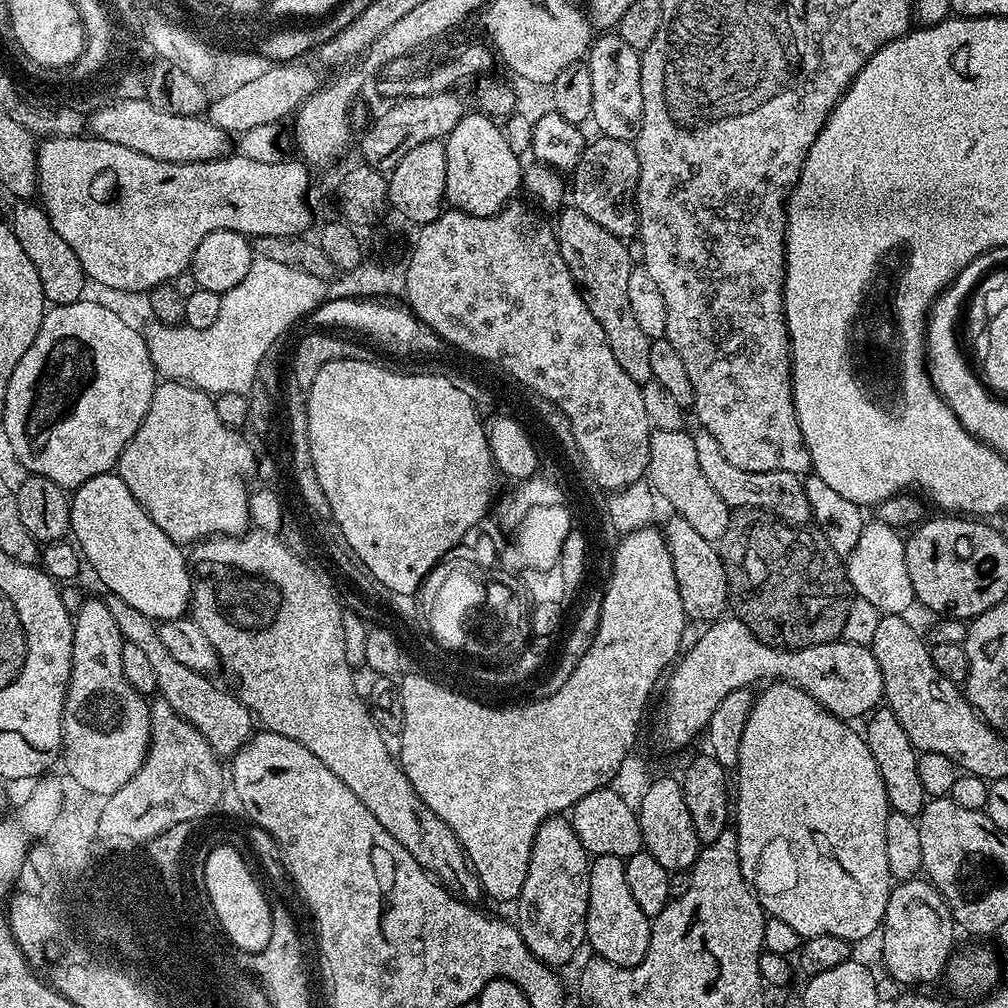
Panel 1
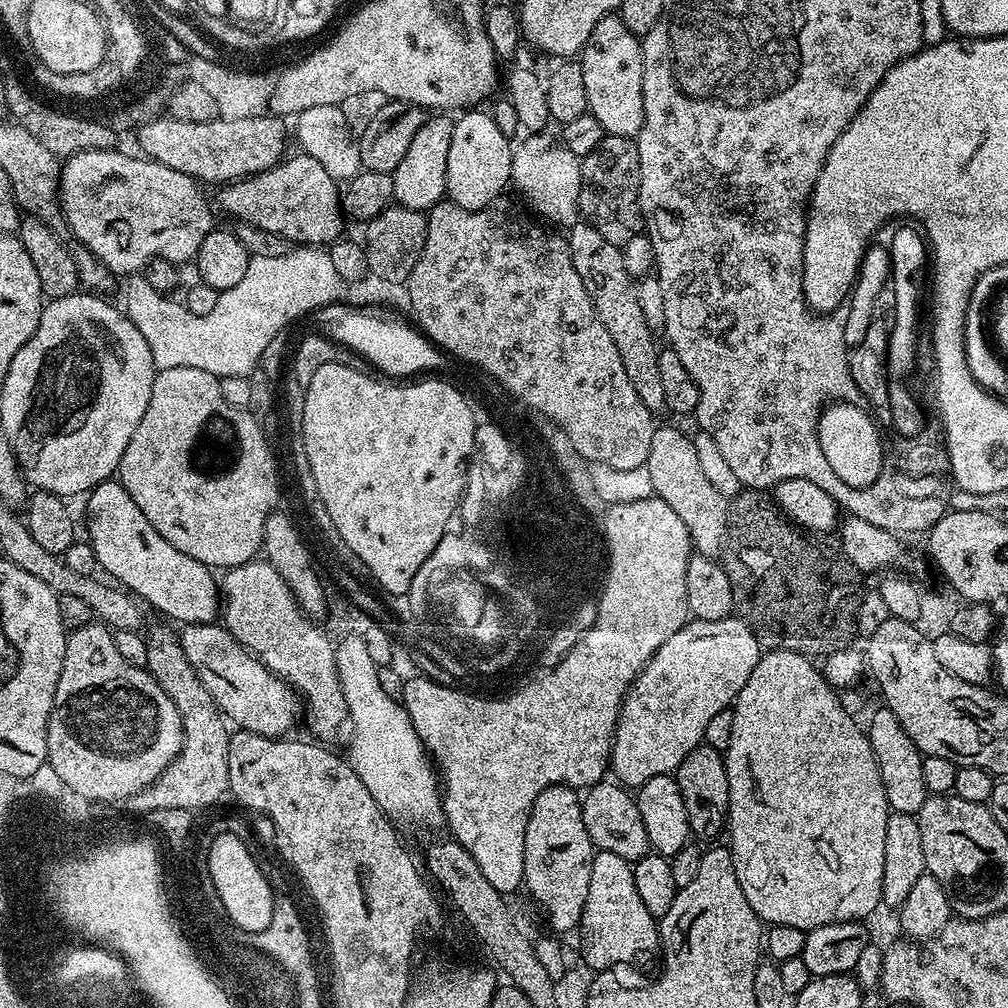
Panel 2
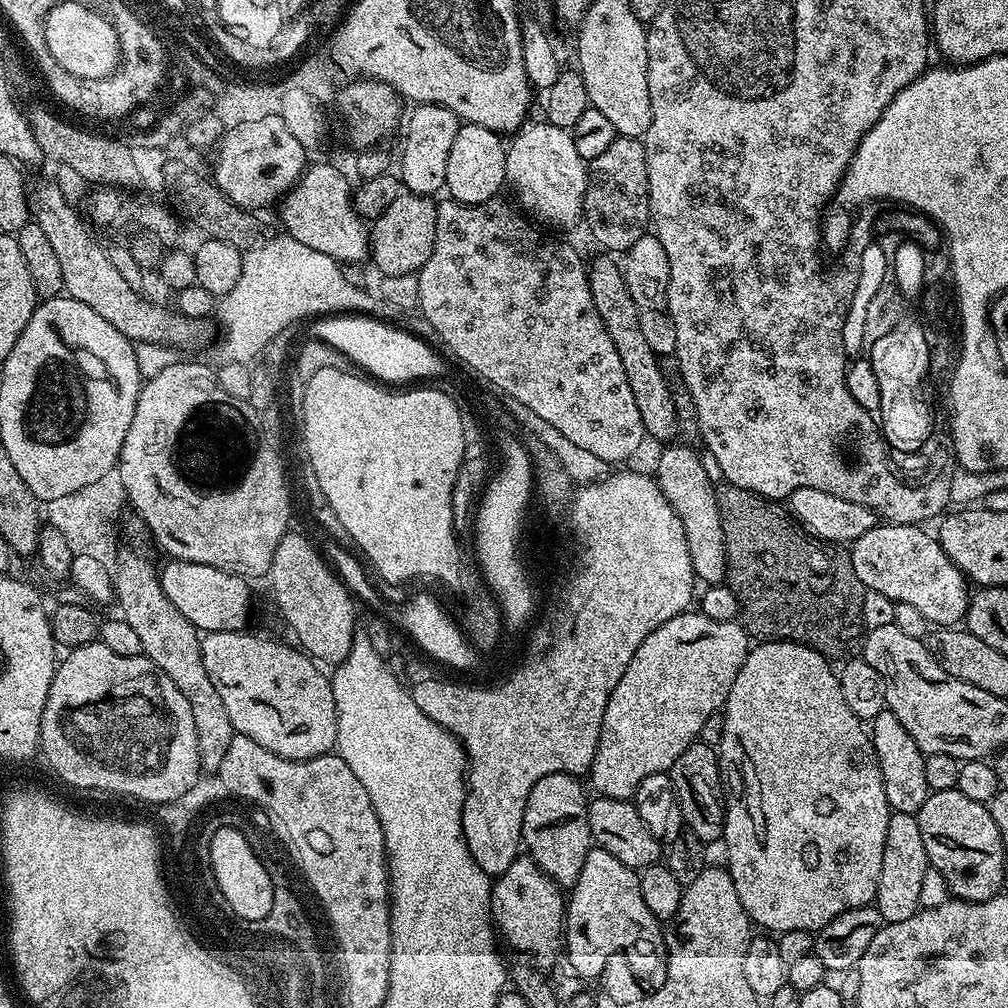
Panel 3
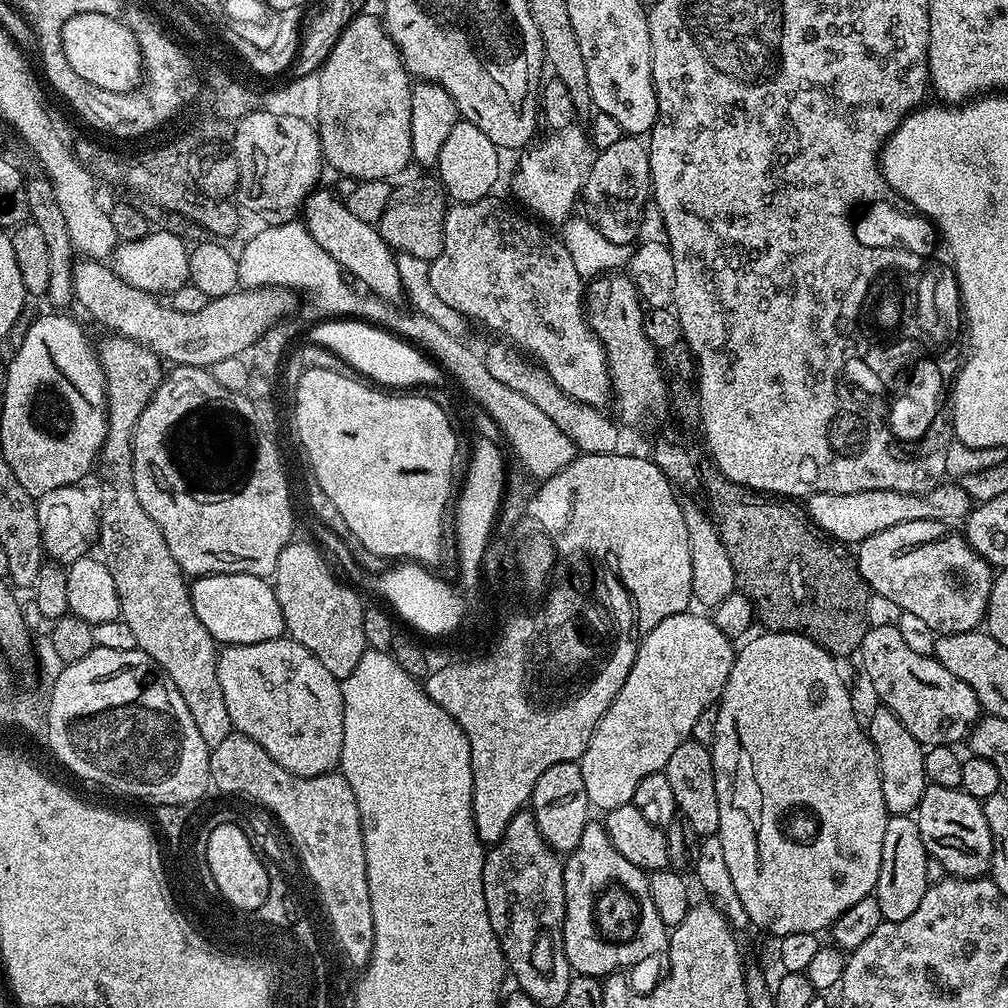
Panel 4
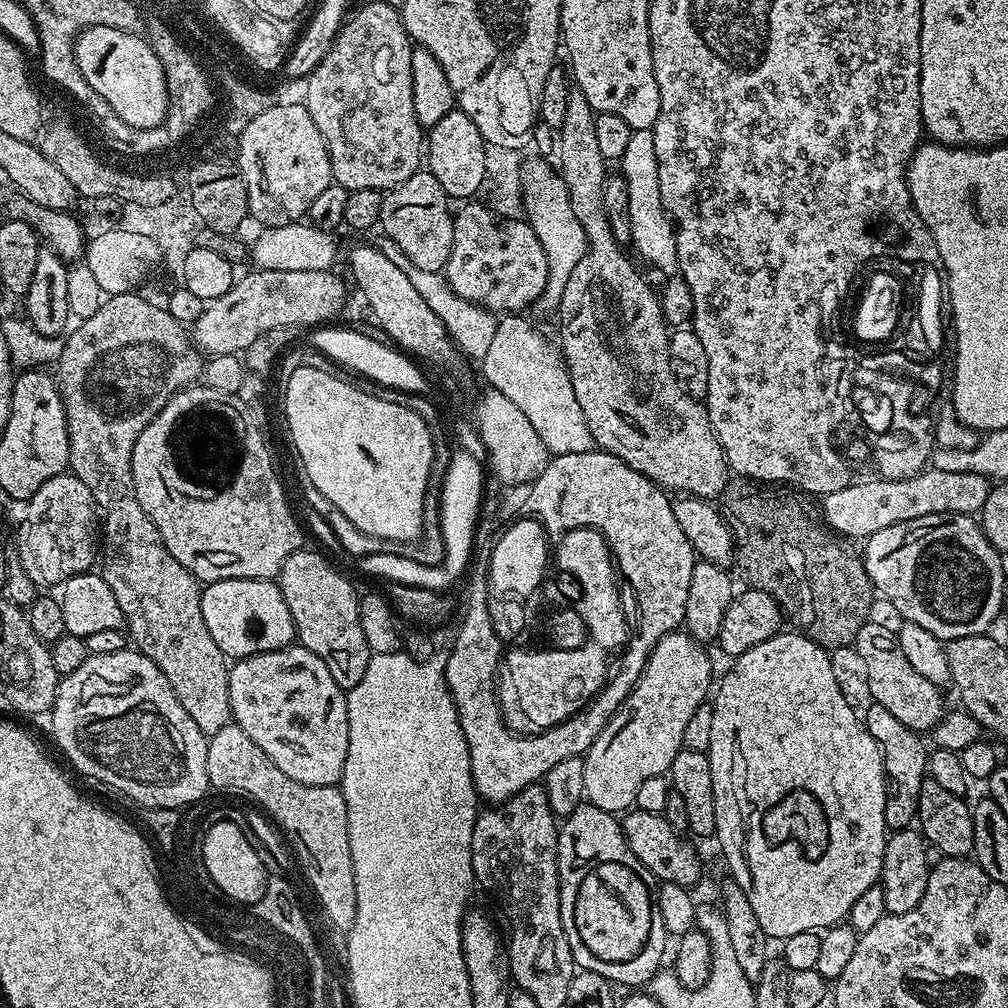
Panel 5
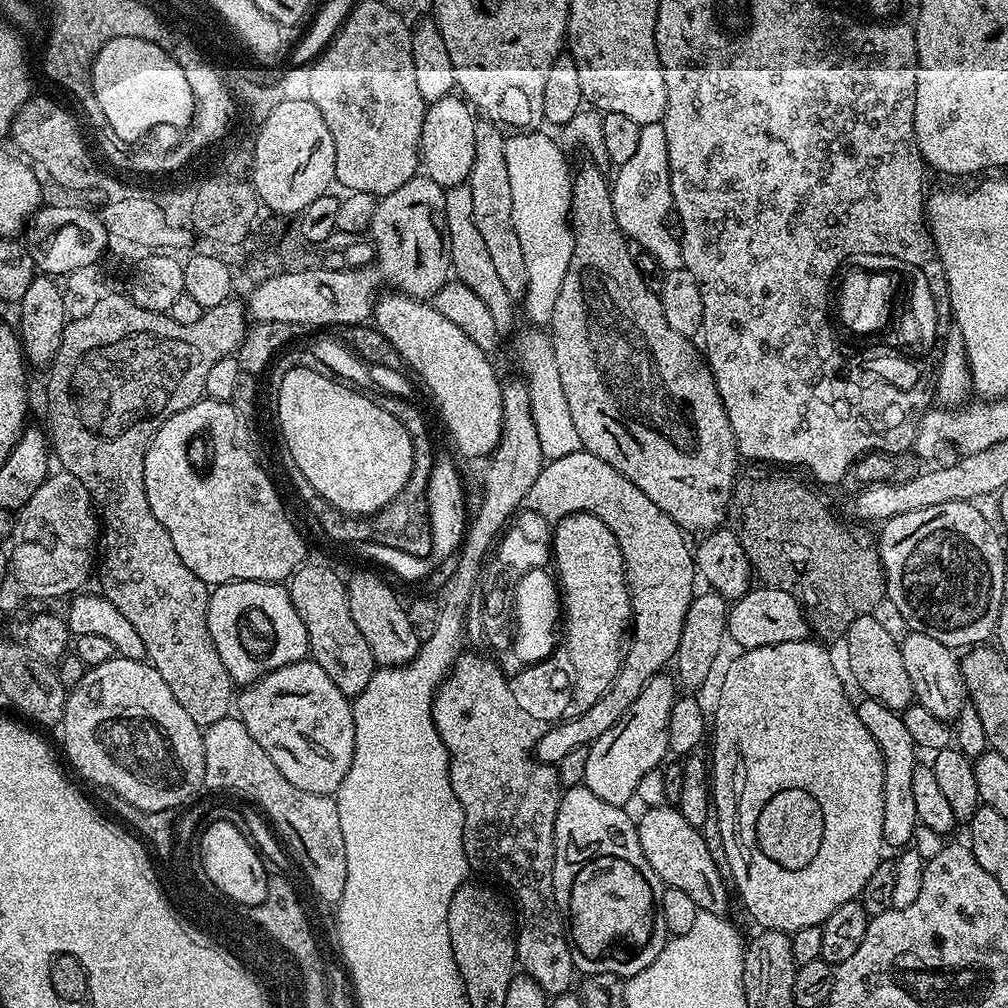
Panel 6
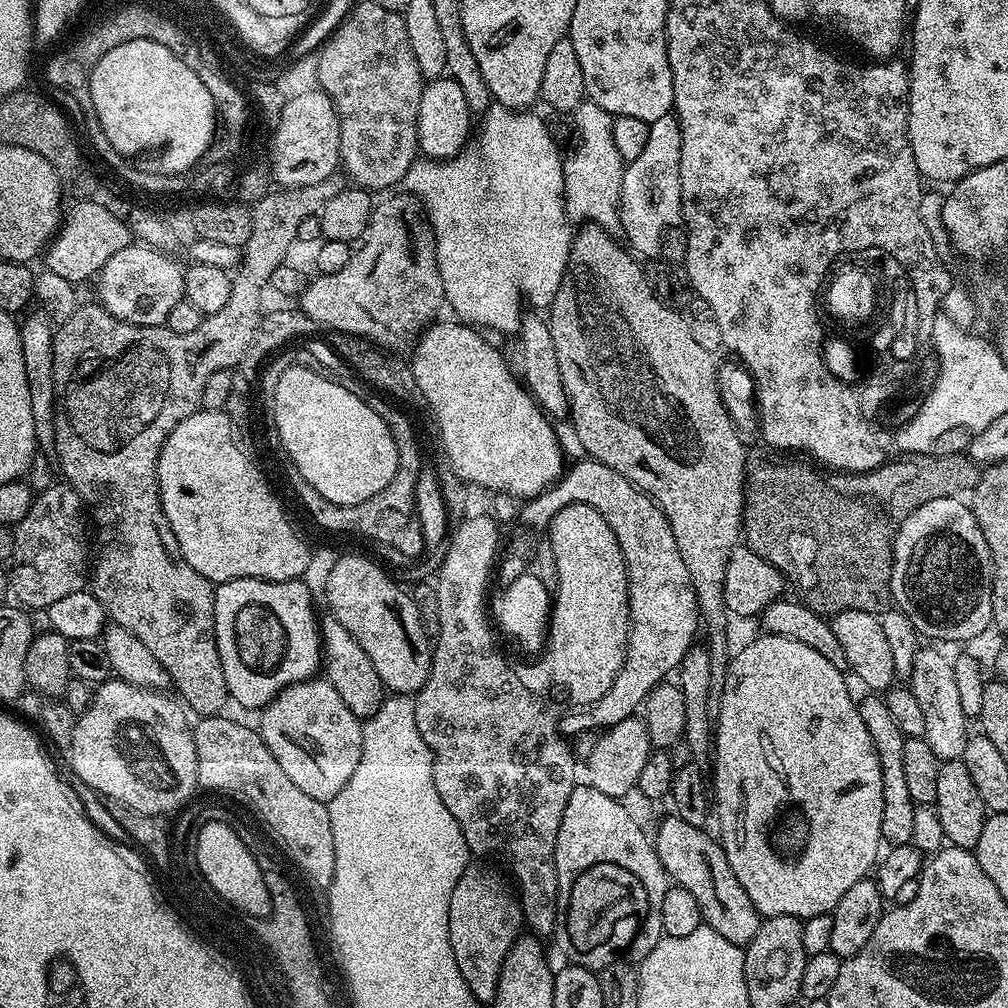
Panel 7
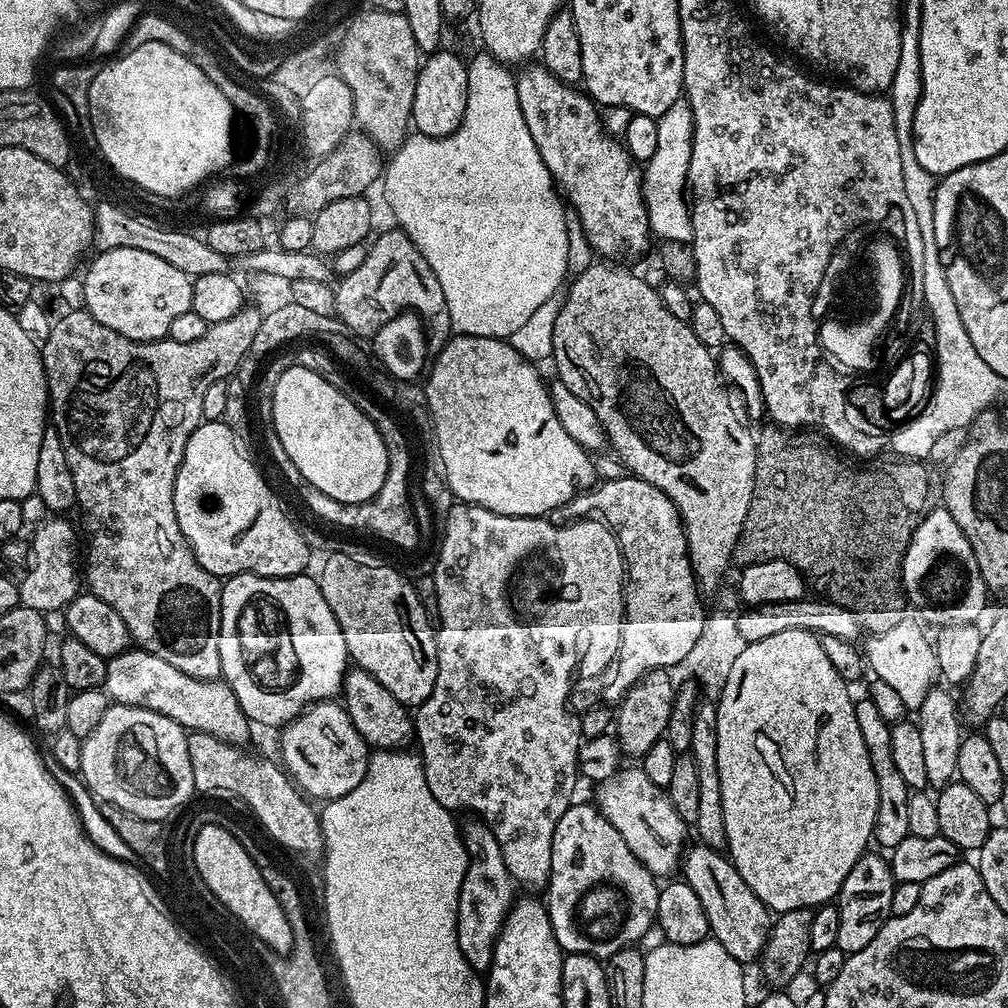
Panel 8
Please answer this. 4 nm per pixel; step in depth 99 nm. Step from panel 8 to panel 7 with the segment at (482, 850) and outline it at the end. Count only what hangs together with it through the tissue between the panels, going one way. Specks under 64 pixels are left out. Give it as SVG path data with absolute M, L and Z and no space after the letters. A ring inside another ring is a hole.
M470 866L462 878L458 878L458 886L454 886L448 903L448 933L454 962L458 962L458 970L466 986L470 986L470 994L485 1005L496 997L497 980L506 954L519 939L524 926L523 907L515 891L509 888L500 875Z

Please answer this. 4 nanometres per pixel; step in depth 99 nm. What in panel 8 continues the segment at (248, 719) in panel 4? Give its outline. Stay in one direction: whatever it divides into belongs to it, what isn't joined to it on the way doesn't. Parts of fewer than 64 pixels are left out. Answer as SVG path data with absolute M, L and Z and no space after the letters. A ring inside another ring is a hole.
M343 703L311 704L289 724L285 724L279 736L279 759L283 767L301 792L312 798L317 796L320 802L337 800L342 798L342 794L350 794L350 790L354 790L366 774L370 749L362 734L354 730L354 722L350 722L350 714Z

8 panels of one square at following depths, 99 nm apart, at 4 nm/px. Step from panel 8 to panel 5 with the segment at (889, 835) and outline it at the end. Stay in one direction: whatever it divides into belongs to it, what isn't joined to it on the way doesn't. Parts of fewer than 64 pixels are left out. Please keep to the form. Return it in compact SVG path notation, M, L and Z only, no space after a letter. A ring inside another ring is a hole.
M875 702L862 712L866 730L880 744L884 753L884 777L888 780L886 790L886 826L890 830L909 827L917 819L918 794L922 794L922 782L928 776L929 749L924 749L921 733L910 726L902 726L886 706Z

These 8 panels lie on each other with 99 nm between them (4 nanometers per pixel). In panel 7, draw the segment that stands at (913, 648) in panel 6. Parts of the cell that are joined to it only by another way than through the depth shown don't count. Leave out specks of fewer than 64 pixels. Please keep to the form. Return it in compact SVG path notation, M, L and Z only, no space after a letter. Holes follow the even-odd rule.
M928 646L932 648L917 647L914 654L914 662L910 673L910 687L914 698L918 698L918 707L922 709L922 715L926 722L926 730L923 737L926 742L930 742L930 750L934 750L934 754L940 761L958 760L961 759L966 750L966 742L970 735L970 717L962 714L962 702L958 695L958 682L954 682L954 670L952 669L953 661L947 660L942 653L939 652L939 647Z

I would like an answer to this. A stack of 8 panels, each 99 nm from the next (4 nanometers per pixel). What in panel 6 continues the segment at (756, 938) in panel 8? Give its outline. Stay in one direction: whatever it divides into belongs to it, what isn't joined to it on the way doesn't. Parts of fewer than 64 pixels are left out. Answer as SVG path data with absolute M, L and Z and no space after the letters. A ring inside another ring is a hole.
M668 803L659 804L657 808L644 808L641 813L636 820L636 833L638 842L642 842L646 862L654 866L654 874L658 874L665 886L683 890L688 897L694 898L701 912L725 915L728 912L730 888L710 858L700 830L682 818L679 807Z

